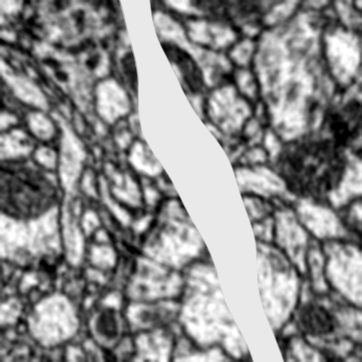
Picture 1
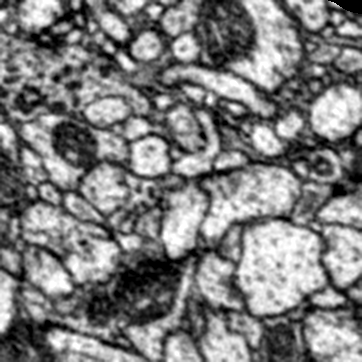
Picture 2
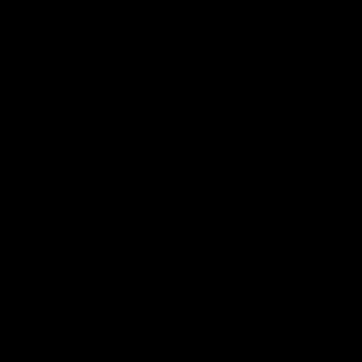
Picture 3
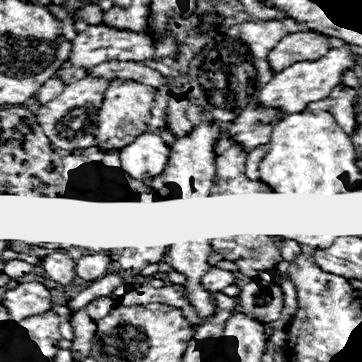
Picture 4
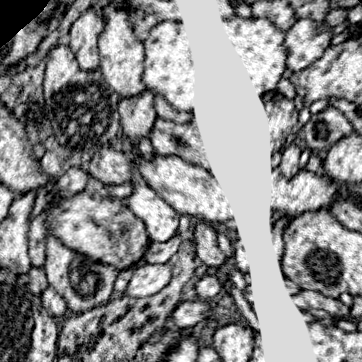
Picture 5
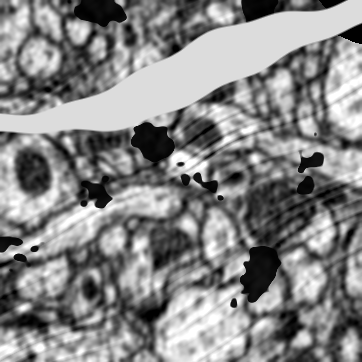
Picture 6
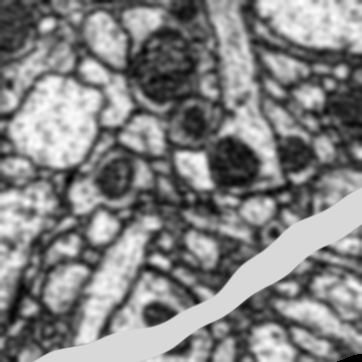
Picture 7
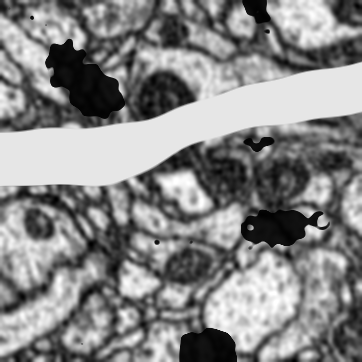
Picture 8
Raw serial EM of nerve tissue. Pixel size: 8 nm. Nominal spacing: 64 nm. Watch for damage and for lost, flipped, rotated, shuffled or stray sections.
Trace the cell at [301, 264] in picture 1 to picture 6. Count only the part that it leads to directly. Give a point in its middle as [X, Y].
[219, 235]

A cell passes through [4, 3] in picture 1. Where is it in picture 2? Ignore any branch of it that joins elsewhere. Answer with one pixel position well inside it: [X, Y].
[39, 12]

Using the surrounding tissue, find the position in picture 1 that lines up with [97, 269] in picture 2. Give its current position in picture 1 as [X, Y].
[310, 108]

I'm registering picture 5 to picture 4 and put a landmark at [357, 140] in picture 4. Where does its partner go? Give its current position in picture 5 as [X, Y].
[232, 9]

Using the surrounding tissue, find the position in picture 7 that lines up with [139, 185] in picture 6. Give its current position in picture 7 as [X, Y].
[167, 214]

